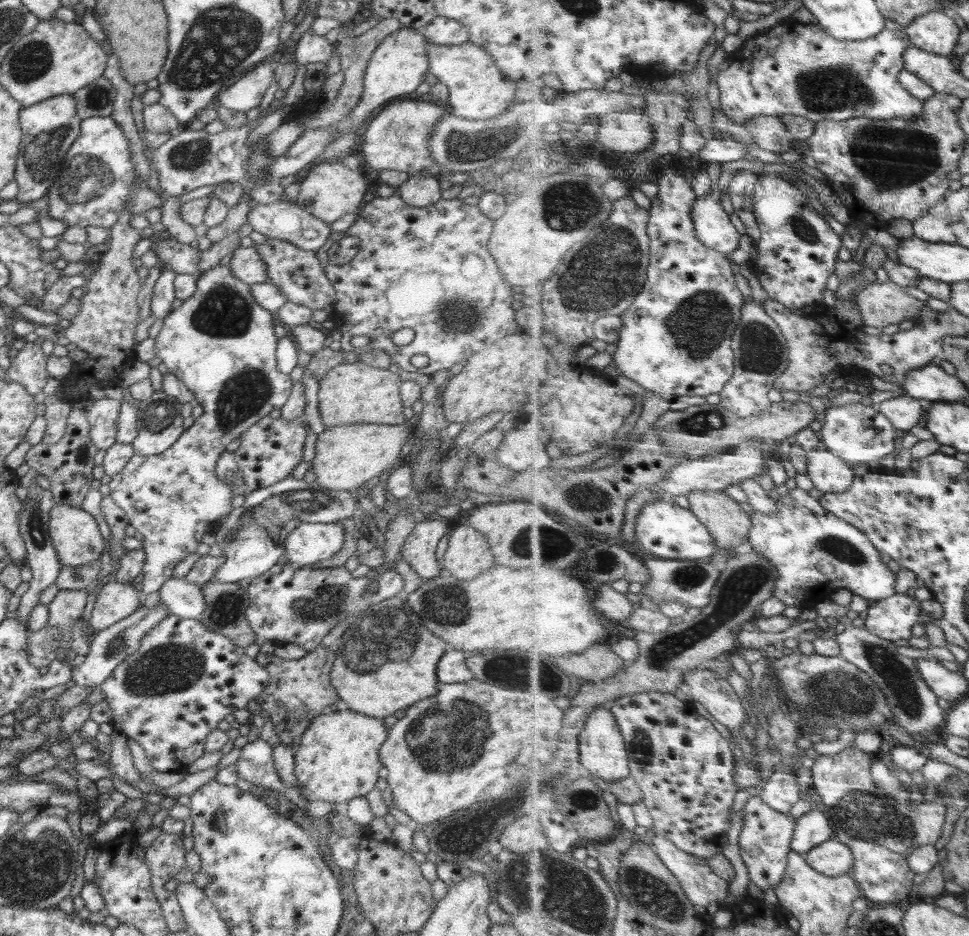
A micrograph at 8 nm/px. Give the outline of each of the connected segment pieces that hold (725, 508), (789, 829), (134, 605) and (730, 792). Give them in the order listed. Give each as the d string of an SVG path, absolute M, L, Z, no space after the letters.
M699 490L688 496L691 509L699 516L699 519L707 525L715 535L716 544L719 545L719 550L733 550L731 556L736 556L736 548L742 546L746 540L749 540L752 527L754 526L753 517L748 512L742 509L742 506L732 499L730 495L724 491L715 490Z
M761 795L751 797L743 804L743 810L744 826L739 844L750 879L764 890L770 888L777 890L787 875L798 818L772 808L772 805L768 804Z
M108 581L98 593L90 616L93 632L104 630L130 616L142 606L142 599L131 583Z
M644 692L630 694L614 702L611 709L619 720L630 749L632 777L645 792L645 803L653 814L655 833L664 834L682 850L700 857L712 858L722 854L730 844L730 816L734 810L736 794L742 790L736 777L734 750L722 732L698 712L692 702L676 698L674 693Z

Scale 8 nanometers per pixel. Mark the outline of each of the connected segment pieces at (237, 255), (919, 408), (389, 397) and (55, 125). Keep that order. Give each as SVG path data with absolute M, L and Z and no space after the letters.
M239 246L226 263L236 279L248 284L270 283L267 266L262 262L255 246Z
M912 395L895 396L879 405L879 409L900 429L907 431L922 424L927 403Z
M360 360L331 368L319 380L318 408L326 428L348 424L403 424L404 408L400 398L399 372L376 368Z
M71 94L53 96L32 106L22 106L19 119L23 137L16 160L15 182L20 189L16 199L20 203L32 203L46 197L48 189L56 185L64 156L79 135L82 120L77 115L75 98Z

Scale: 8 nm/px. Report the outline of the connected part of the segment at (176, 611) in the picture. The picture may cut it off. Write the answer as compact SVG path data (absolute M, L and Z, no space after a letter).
M182 577L165 580L159 593L160 600L166 605L170 615L199 619L206 608L201 587Z

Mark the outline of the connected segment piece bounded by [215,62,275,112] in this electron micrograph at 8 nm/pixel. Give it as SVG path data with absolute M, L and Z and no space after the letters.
M266 62L245 74L240 80L218 93L216 106L247 112L260 105L264 92L275 80L272 68Z

